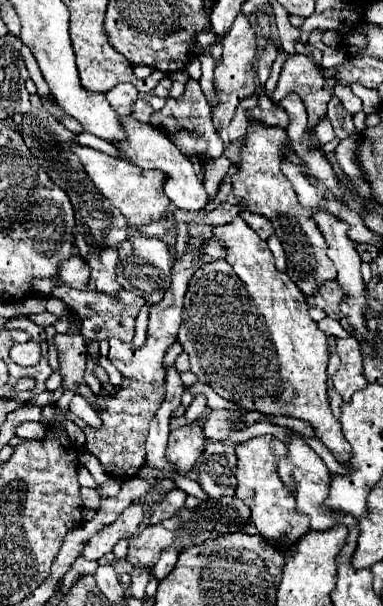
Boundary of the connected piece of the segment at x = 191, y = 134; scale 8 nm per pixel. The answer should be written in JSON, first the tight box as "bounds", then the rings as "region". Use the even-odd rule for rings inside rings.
{"bounds":[149,78,225,180],"region":[[[189,78],[185,82],[185,92],[181,98],[167,98],[167,104],[163,110],[159,112],[153,112],[151,114],[151,120],[149,120],[153,126],[159,126],[173,142],[175,146],[179,146],[179,150],[189,156],[193,160],[193,166],[195,166],[195,172],[197,176],[203,180],[203,160],[207,158],[217,158],[223,154],[223,148],[225,144],[221,142],[221,138],[217,136],[213,124],[211,124],[211,104],[207,102],[201,86],[197,80]]]}

